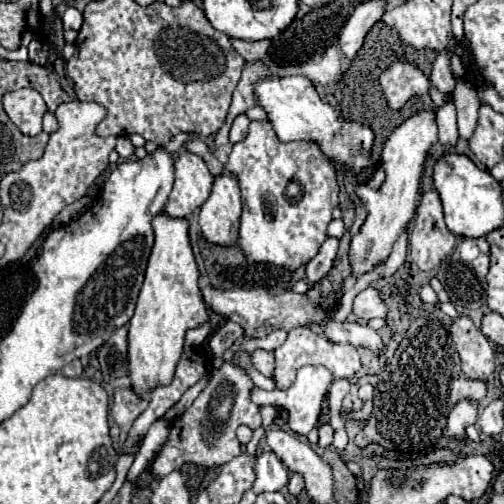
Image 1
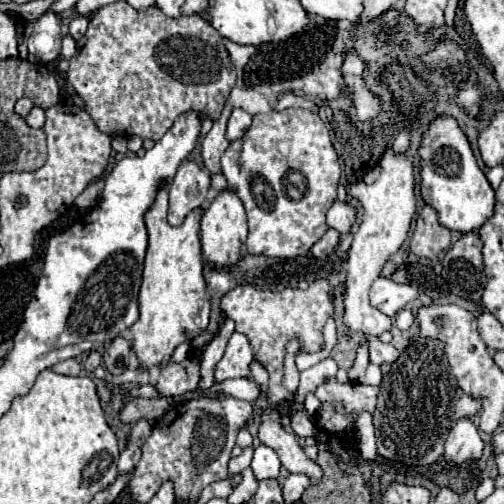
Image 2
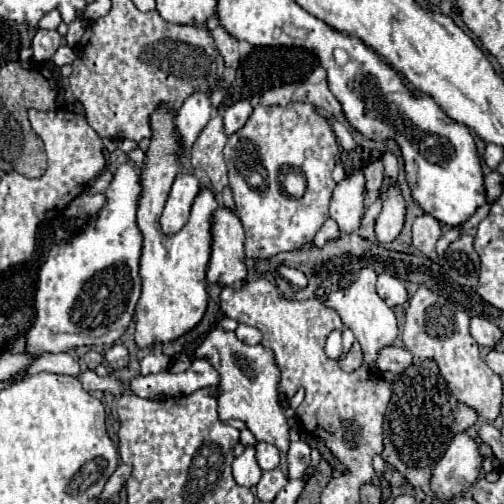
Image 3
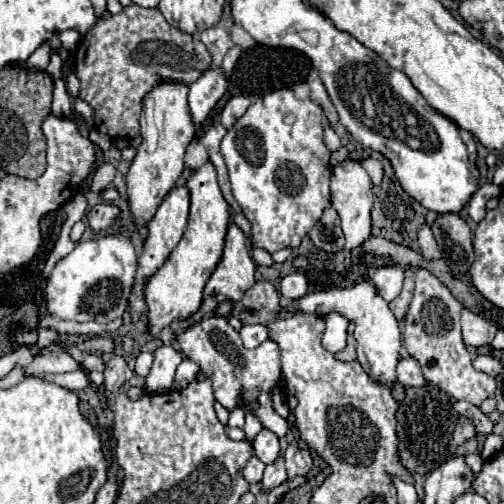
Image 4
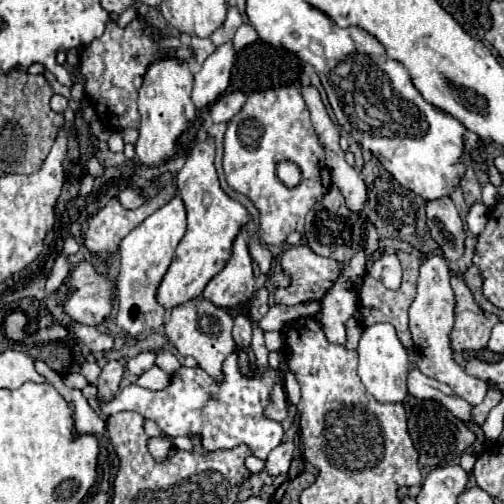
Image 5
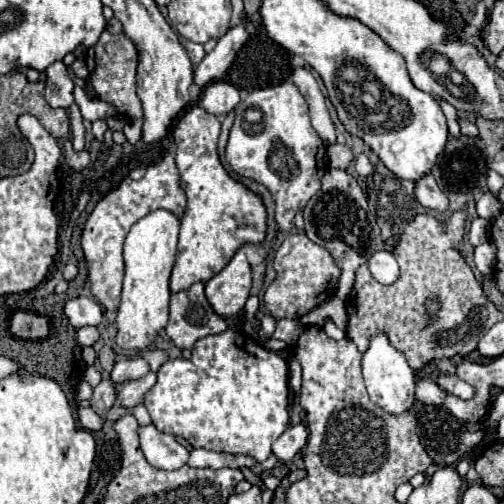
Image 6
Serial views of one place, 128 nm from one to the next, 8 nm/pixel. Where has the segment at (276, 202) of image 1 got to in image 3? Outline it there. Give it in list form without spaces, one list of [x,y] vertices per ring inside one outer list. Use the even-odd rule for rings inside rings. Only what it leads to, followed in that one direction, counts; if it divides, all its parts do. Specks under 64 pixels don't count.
[[[290,102],[288,106],[256,106],[252,116],[244,124],[244,128],[240,128],[228,138],[228,144],[224,148],[224,158],[226,158],[230,188],[236,202],[236,214],[242,220],[246,230],[244,254],[248,260],[270,258],[274,254],[300,250],[312,244],[316,232],[322,228],[324,220],[328,218],[328,202],[336,188],[336,182],[332,180],[336,154],[338,154],[338,144],[330,124],[326,122],[326,118],[314,112],[312,104],[304,104],[304,102]],[[282,166],[294,166],[304,172],[308,186],[300,200],[280,192],[278,176]]]

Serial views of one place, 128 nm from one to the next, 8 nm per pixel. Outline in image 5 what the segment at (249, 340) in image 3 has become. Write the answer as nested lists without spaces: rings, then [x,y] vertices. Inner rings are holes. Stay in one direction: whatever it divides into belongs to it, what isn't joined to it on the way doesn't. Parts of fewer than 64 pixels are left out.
[[[308,300],[304,304],[296,306],[286,306],[286,304],[274,304],[266,316],[258,322],[262,332],[274,332],[274,330],[284,330],[288,324],[292,324],[298,318],[314,316],[320,312],[320,302],[318,300]],[[372,324],[364,326],[360,344],[358,344],[358,376],[366,390],[378,400],[378,402],[402,402],[408,394],[406,390],[406,374],[408,374],[408,356],[402,346],[402,342],[396,336],[396,330],[392,324]]]

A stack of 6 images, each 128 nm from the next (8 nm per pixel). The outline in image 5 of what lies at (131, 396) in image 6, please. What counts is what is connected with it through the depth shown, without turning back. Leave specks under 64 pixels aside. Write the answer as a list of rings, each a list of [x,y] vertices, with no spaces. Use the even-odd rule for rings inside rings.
[[[152,366],[150,370],[146,370],[146,372],[138,378],[136,384],[142,386],[142,388],[148,388],[148,390],[164,390],[164,388],[168,388],[168,384],[170,384],[170,376],[168,376],[160,366]]]

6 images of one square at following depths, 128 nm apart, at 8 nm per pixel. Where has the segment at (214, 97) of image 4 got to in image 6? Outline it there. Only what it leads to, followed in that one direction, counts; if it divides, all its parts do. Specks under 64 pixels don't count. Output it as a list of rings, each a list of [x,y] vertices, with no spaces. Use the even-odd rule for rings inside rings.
[[[242,26],[230,28],[216,44],[212,52],[204,56],[204,60],[194,70],[194,84],[204,90],[208,84],[222,80],[226,76],[226,70],[236,58],[236,52],[242,48],[242,44],[248,40],[248,32]]]

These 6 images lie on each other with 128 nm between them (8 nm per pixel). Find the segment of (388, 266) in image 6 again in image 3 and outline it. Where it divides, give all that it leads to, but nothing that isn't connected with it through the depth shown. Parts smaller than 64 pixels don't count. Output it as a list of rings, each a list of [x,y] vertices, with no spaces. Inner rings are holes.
[[[380,274],[380,276],[378,276],[376,292],[378,292],[378,296],[380,296],[390,308],[402,306],[402,304],[406,302],[406,298],[408,298],[406,286],[404,286],[398,278],[388,276],[388,274]]]

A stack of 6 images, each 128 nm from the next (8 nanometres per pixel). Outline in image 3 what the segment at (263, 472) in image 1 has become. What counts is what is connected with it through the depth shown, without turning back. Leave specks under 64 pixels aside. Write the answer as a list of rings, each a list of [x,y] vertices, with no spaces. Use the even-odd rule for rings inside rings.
[[[258,442],[256,444],[256,460],[262,470],[274,470],[280,464],[280,452],[272,444]]]

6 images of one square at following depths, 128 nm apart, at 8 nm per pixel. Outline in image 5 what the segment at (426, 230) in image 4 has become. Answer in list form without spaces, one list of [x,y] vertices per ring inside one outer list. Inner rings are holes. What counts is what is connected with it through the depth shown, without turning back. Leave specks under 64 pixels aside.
[[[434,254],[424,258],[420,266],[420,276],[418,276],[418,292],[416,298],[410,306],[410,334],[414,340],[414,354],[418,358],[418,368],[422,374],[428,378],[434,378],[438,382],[448,384],[456,396],[464,398],[470,404],[480,404],[488,392],[488,384],[480,378],[468,376],[464,368],[454,360],[454,350],[450,342],[450,332],[454,328],[454,292],[450,286],[450,274],[448,274],[448,262],[444,256]]]

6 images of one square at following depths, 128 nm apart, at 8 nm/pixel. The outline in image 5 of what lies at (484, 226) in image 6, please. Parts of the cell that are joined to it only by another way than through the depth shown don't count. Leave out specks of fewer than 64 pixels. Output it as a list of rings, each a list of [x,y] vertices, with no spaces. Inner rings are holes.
[[[482,200],[474,202],[474,204],[470,206],[470,210],[468,210],[468,216],[466,216],[466,224],[468,224],[470,232],[472,232],[474,236],[478,236],[478,234],[484,230],[486,220],[488,220],[488,208],[482,204]]]

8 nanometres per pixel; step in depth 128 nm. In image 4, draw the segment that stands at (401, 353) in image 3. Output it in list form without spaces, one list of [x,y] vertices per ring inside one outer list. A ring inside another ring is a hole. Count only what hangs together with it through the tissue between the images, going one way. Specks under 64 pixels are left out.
[[[412,356],[400,358],[400,364],[396,366],[396,380],[408,388],[408,386],[424,386],[426,380],[422,376],[420,364],[416,364],[416,360],[412,360]]]

